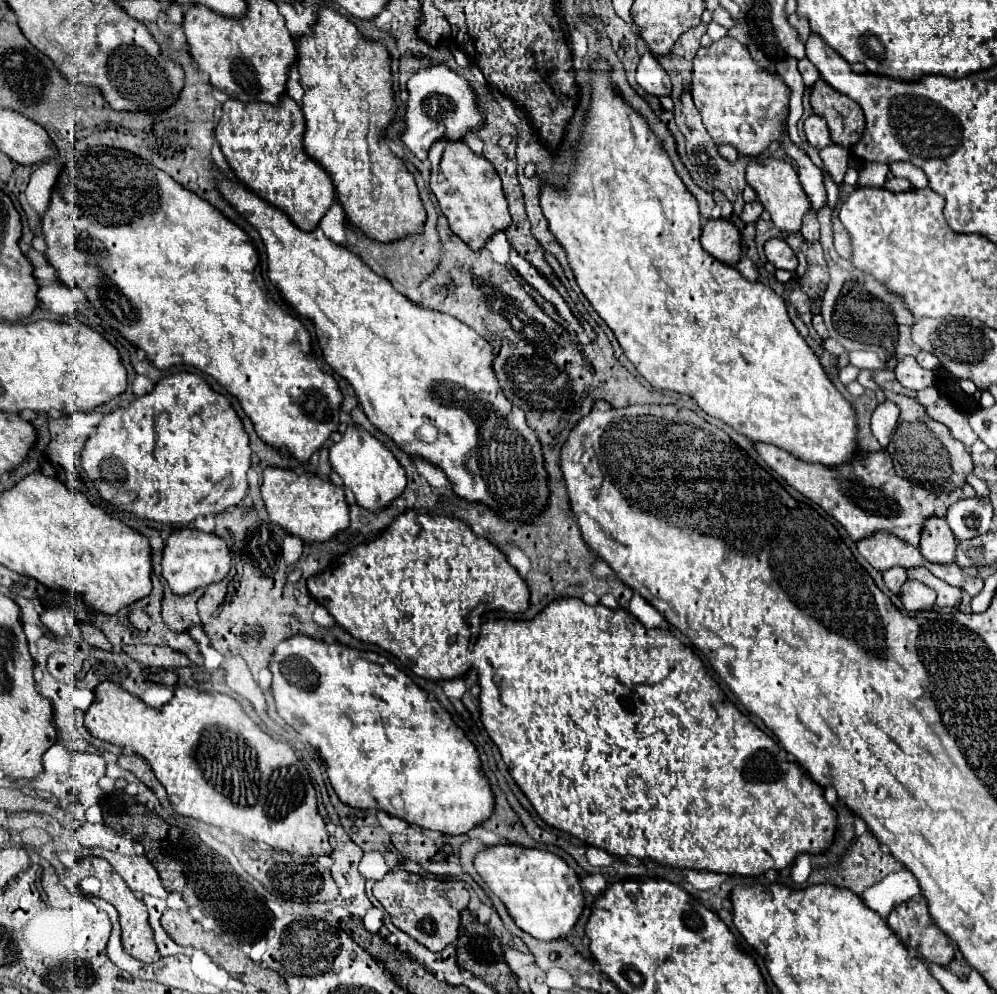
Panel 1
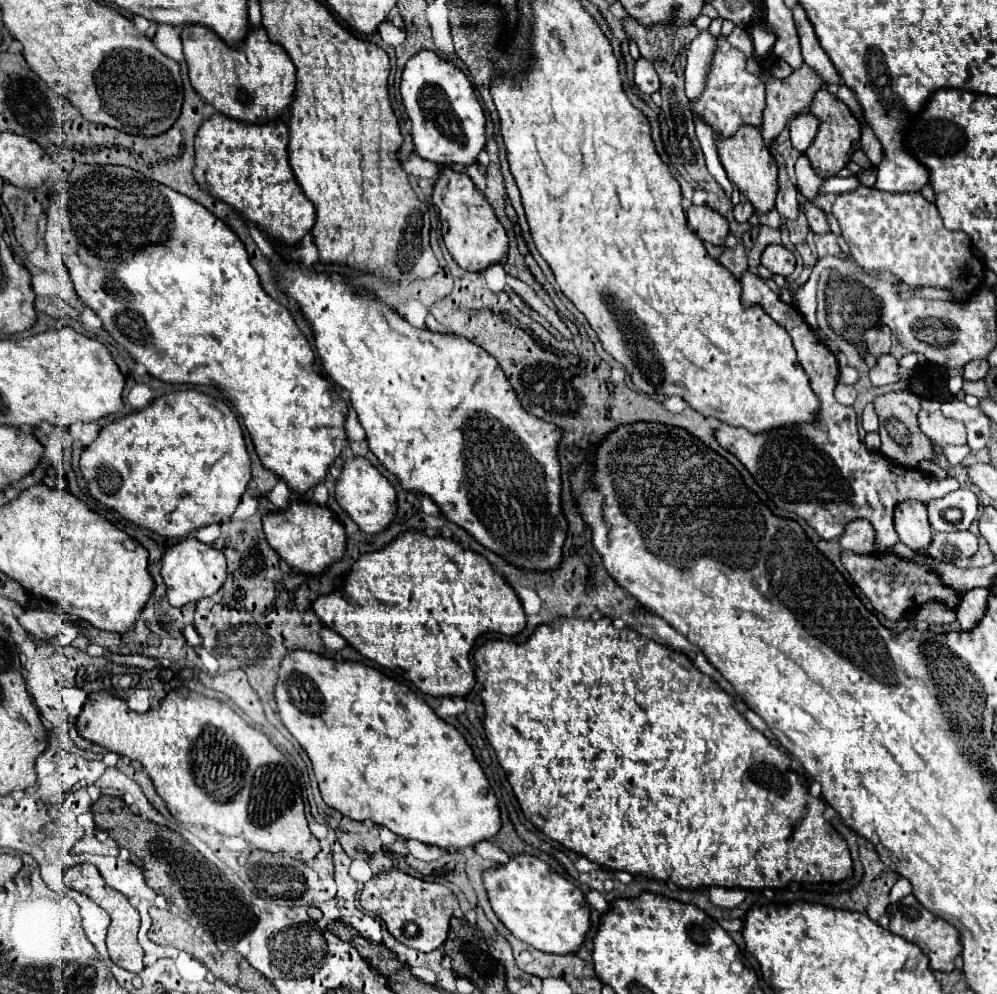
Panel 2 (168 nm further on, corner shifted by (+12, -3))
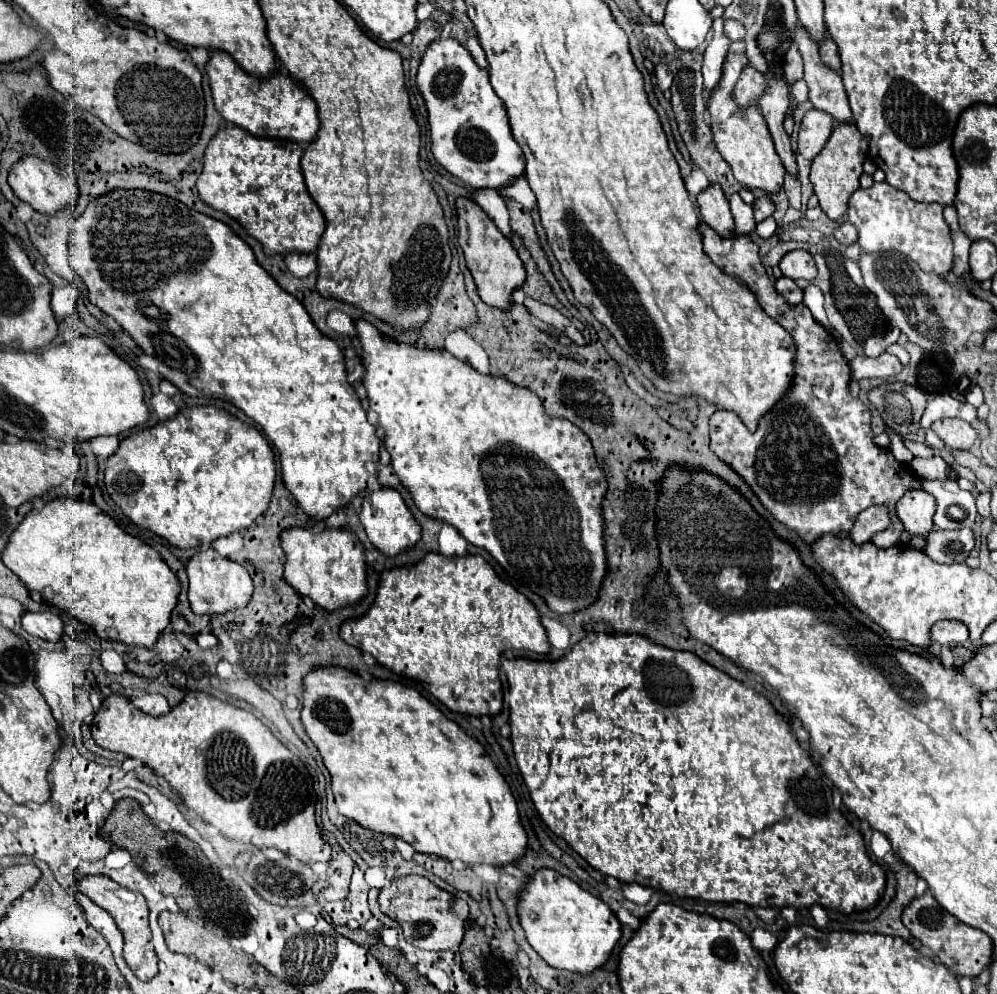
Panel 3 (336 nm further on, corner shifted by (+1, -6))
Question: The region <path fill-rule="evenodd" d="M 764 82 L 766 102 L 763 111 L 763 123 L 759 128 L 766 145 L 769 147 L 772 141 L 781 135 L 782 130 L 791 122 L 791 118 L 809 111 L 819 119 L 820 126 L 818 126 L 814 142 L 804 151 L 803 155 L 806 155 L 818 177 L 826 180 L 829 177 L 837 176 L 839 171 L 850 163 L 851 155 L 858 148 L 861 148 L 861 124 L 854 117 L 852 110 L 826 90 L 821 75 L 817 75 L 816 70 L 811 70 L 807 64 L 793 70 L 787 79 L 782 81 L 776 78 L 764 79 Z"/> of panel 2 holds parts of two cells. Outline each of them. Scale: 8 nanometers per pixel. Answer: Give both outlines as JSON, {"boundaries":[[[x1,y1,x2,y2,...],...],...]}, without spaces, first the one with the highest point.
{"boundaries":[[[803,64,800,68,792,71,792,74,781,81,781,79,764,79,766,87,766,102,763,111,763,123,761,123,760,134,766,145,769,147,775,141,782,130,795,118,797,114,809,110,818,90,825,88,821,75,817,75,816,70,811,70,810,66]],[[826,88,817,91,808,111,819,119,820,126,818,126,814,142,804,151,803,155,806,155,806,158,810,161,816,175,826,180,829,177,837,176,839,171,850,163,851,155,858,148,861,148,861,124,854,117,852,110,843,101,829,93]]]}

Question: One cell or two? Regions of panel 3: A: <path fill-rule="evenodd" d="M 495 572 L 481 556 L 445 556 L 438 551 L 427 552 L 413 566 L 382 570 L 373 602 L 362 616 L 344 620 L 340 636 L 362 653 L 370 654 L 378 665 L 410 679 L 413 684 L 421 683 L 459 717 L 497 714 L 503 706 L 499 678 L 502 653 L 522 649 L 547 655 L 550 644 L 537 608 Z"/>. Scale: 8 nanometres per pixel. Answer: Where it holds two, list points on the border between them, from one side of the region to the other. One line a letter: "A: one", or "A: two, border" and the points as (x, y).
A: one

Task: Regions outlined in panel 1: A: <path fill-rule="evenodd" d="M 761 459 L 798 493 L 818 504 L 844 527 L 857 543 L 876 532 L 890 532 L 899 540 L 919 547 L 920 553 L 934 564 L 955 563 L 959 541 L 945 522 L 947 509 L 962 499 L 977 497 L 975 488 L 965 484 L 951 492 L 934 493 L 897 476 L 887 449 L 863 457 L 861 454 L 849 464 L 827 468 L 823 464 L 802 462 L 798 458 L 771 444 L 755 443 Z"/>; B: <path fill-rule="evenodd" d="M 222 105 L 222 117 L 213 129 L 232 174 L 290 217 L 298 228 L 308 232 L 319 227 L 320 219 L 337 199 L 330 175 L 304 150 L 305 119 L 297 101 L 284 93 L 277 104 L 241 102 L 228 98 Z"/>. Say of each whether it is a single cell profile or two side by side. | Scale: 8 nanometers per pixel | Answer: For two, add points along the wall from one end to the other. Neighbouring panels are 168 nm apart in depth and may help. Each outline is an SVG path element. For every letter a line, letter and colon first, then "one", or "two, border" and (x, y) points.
A: two, border (944, 519), (942, 517), (931, 517), (924, 524), (921, 529), (919, 546)
B: one

